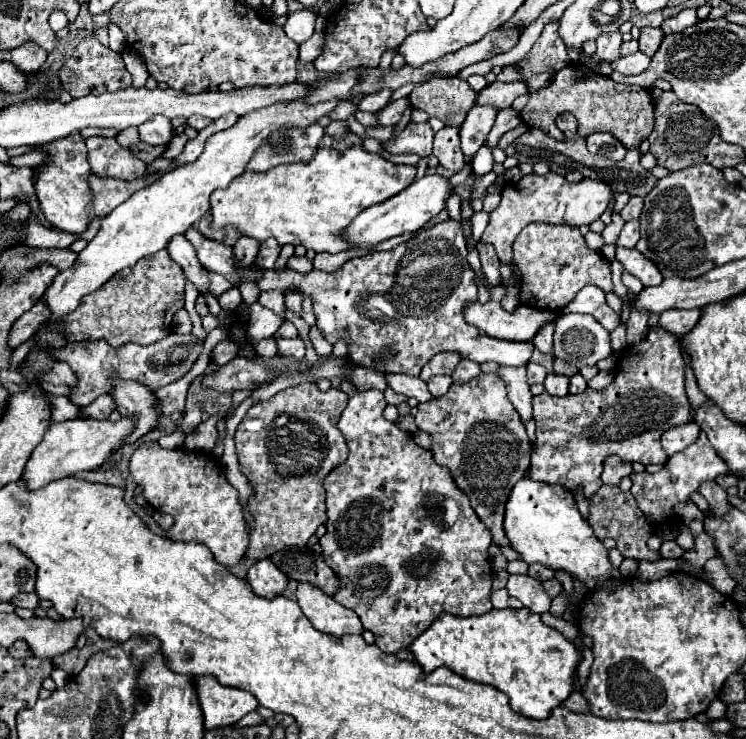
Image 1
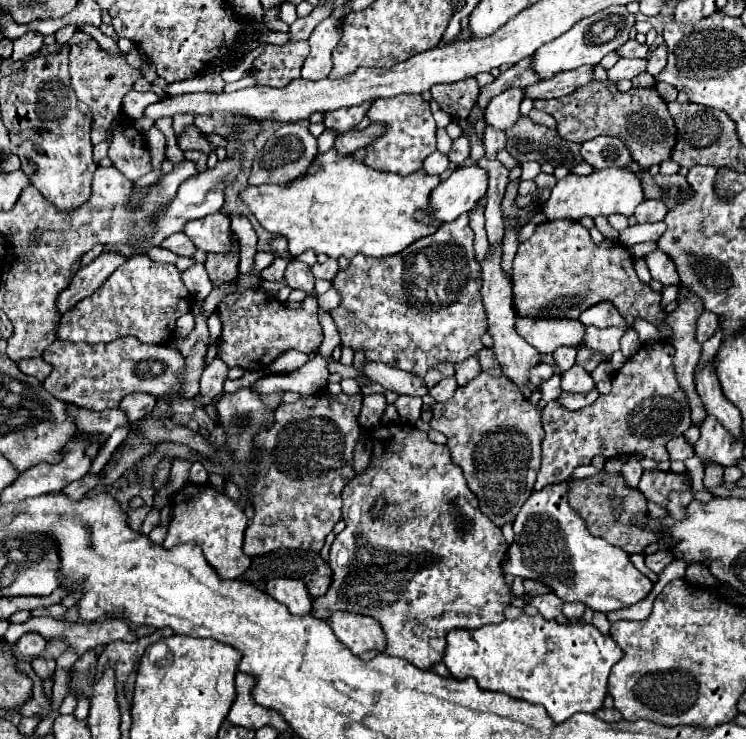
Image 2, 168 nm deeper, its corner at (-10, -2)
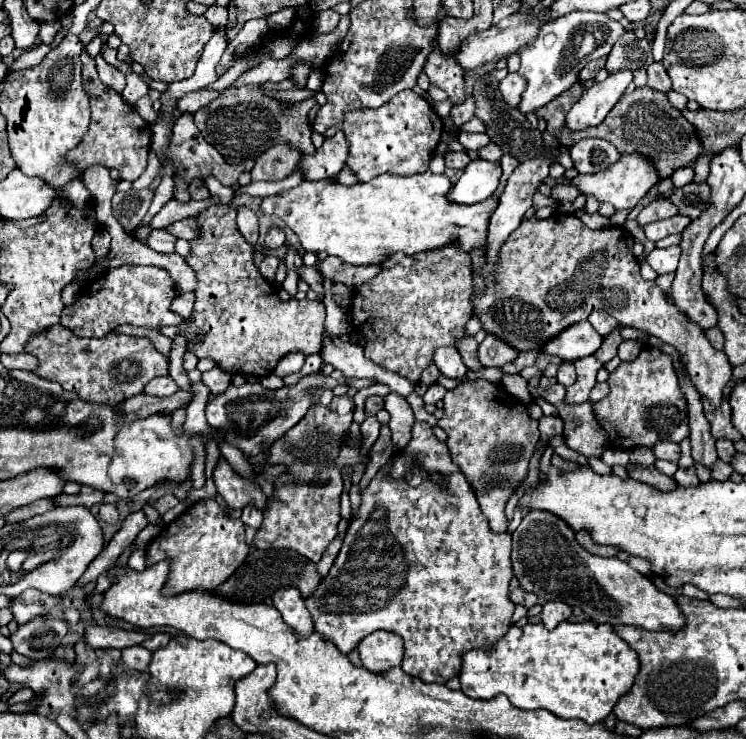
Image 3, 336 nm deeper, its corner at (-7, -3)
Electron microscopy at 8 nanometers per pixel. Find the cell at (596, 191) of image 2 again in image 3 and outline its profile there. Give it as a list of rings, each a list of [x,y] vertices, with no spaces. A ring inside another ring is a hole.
[[[631,153],[631,155],[621,155],[621,159],[605,171],[573,177],[571,185],[577,187],[579,193],[583,193],[583,195],[593,195],[599,203],[611,203],[617,211],[621,211],[621,209],[631,211],[639,203],[639,199],[643,199],[643,195],[649,191],[649,187],[659,181],[657,171],[653,171],[653,169],[655,167],[645,157]]]

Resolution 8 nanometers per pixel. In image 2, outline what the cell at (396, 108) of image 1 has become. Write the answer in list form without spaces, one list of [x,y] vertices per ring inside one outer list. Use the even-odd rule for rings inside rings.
[[[370,124],[366,130],[348,130],[348,132],[336,132],[336,142],[334,148],[340,156],[348,156],[352,152],[356,152],[358,148],[364,148],[368,142],[376,140],[376,136],[380,136],[384,132],[382,126],[378,124]]]

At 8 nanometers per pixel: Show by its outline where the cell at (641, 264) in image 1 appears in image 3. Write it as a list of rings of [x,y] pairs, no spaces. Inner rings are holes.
[[[669,247],[669,249],[653,249],[647,255],[647,263],[657,271],[657,275],[673,273],[677,269],[681,249],[679,247]]]

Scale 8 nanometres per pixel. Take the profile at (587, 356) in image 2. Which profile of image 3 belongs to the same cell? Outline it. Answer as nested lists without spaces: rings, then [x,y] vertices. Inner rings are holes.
[[[615,329],[613,333],[609,333],[609,335],[605,335],[603,337],[603,343],[601,343],[601,347],[597,349],[597,359],[605,365],[607,361],[611,361],[615,355],[617,355],[617,345],[621,343],[623,339],[621,339],[621,335],[619,335],[619,329]]]

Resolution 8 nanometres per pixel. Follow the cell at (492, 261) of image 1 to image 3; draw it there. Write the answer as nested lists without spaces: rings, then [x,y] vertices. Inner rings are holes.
[[[489,143],[487,147],[483,147],[481,151],[479,151],[479,157],[481,159],[485,159],[485,161],[491,161],[491,163],[497,163],[499,165],[499,159],[501,159],[501,149],[495,145],[495,143]]]

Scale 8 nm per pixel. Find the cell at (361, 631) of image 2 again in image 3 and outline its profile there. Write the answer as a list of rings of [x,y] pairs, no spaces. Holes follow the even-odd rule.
[[[375,631],[361,639],[357,645],[359,657],[363,665],[373,671],[381,673],[395,665],[401,665],[403,659],[403,639],[389,631]]]

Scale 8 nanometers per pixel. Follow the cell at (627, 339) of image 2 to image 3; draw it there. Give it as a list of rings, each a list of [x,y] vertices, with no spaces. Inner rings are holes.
[[[629,339],[629,341],[623,341],[619,345],[619,353],[617,355],[621,357],[621,361],[633,361],[633,359],[637,359],[641,347],[643,347],[643,343],[639,339]]]

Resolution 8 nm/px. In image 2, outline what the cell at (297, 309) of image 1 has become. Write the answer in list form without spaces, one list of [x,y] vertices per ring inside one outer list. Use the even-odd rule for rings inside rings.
[[[292,260],[286,268],[286,274],[284,274],[284,280],[290,288],[302,288],[306,290],[308,294],[314,290],[314,276],[312,276],[312,270],[308,264],[302,264],[298,260]]]

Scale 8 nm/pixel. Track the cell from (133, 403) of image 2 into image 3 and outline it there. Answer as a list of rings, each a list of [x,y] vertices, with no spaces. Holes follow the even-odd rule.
[[[165,375],[165,377],[157,377],[157,379],[149,381],[149,383],[145,385],[145,391],[143,391],[143,393],[155,395],[155,397],[169,397],[169,395],[173,395],[175,391],[179,391],[179,387],[175,385],[175,381],[173,381],[169,375]]]

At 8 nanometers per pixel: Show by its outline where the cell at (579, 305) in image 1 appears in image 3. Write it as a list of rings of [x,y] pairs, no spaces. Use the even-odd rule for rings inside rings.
[[[593,311],[591,315],[589,315],[589,323],[593,325],[593,329],[599,333],[599,335],[609,335],[609,331],[615,331],[617,327],[619,327],[619,323],[611,317],[611,315],[607,315],[605,311]]]

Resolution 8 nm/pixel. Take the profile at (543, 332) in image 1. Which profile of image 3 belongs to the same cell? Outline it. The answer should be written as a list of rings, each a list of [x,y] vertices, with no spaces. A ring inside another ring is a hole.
[[[563,361],[561,365],[559,365],[559,373],[557,373],[557,381],[561,383],[561,385],[571,385],[573,381],[575,381],[575,367],[573,367],[573,363],[571,361]]]

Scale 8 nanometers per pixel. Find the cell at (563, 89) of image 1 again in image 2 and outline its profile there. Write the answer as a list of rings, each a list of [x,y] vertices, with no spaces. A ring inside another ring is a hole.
[[[589,82],[588,86],[580,86],[576,92],[564,98],[534,100],[534,108],[552,114],[558,124],[558,134],[570,142],[582,144],[600,134],[620,138],[628,146],[634,162],[642,168],[650,168],[668,160],[678,140],[676,124],[668,112],[668,104],[660,98],[660,94],[654,88],[632,88],[630,92],[618,92],[618,88],[608,82]],[[648,114],[650,120],[644,118]]]

